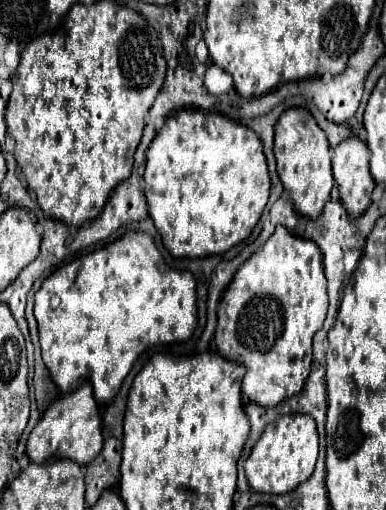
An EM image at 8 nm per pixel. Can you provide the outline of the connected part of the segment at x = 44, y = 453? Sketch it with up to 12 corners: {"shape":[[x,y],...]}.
{"shape":[[91,383],[49,405],[27,439],[33,463],[91,463],[103,447]]}

